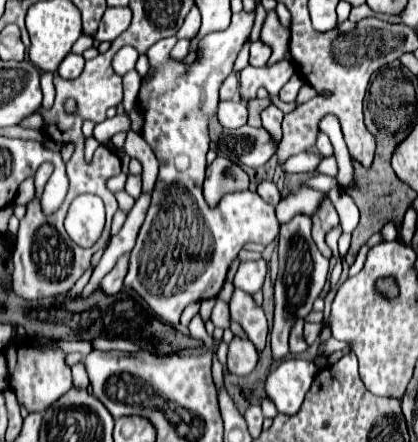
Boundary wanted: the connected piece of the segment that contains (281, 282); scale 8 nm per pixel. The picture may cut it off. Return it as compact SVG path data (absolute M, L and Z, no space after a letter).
M295 215L279 233L279 275L275 281L275 321L271 329L273 359L289 355L289 331L297 319L305 319L313 309L313 301L323 291L329 273L329 259L321 255L311 237L311 217Z

